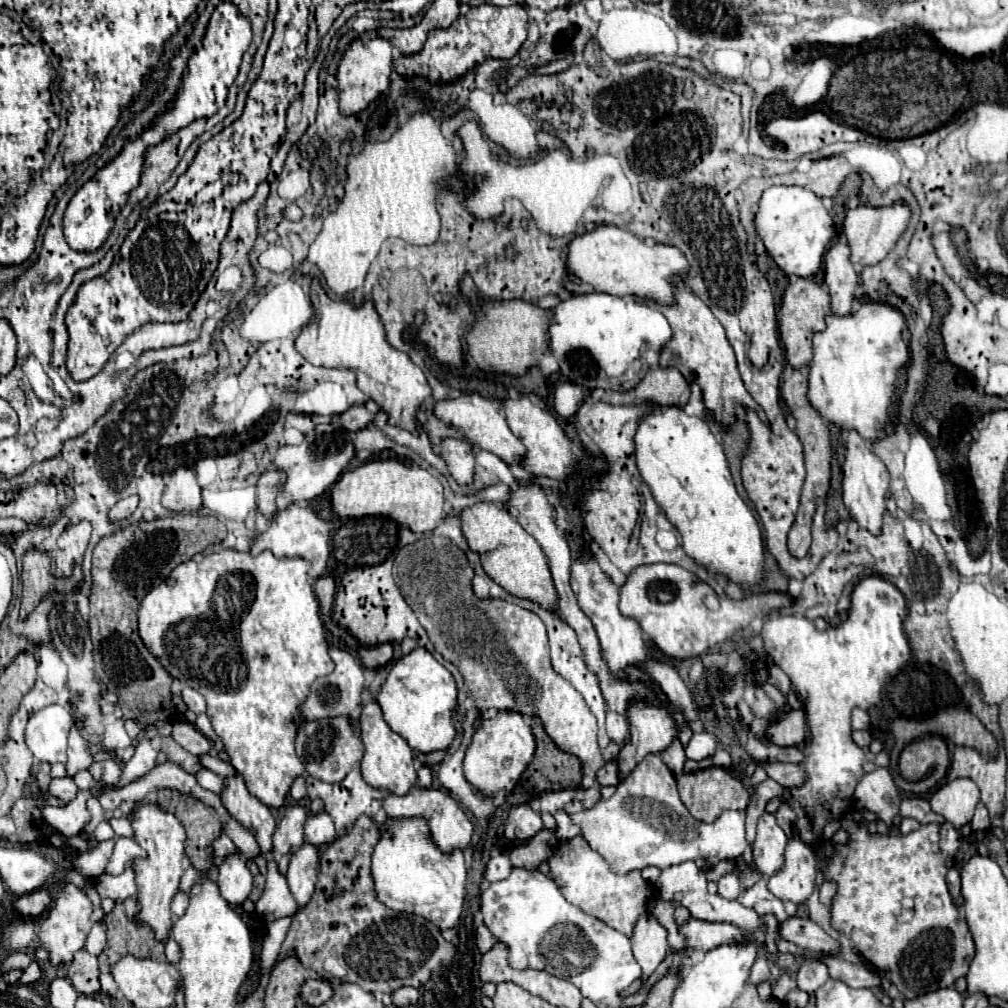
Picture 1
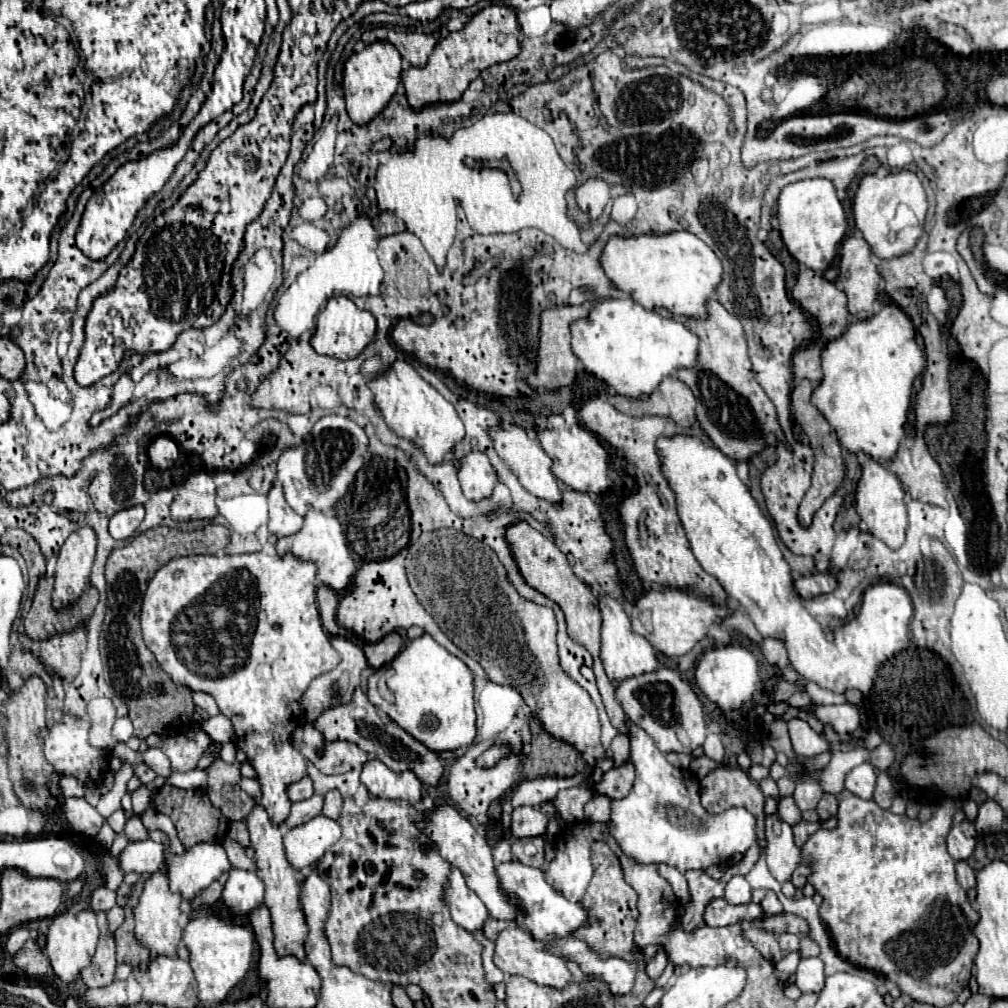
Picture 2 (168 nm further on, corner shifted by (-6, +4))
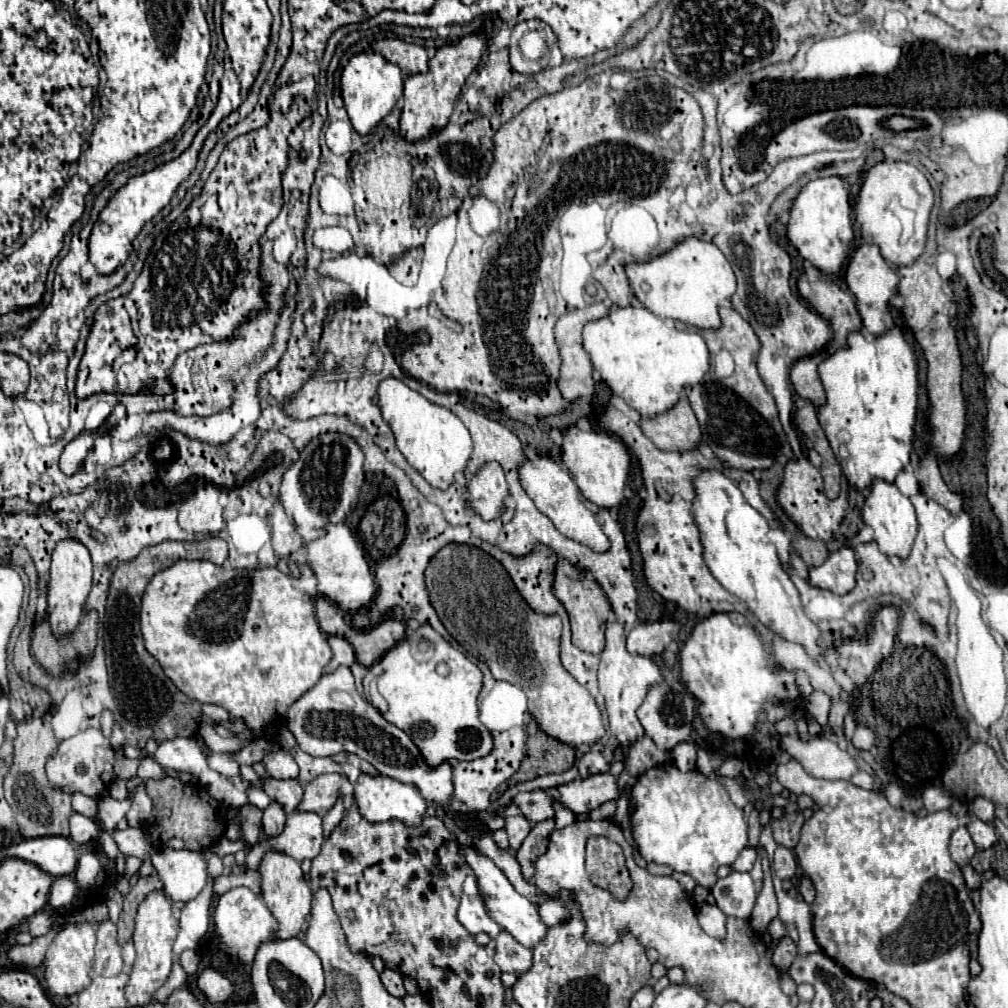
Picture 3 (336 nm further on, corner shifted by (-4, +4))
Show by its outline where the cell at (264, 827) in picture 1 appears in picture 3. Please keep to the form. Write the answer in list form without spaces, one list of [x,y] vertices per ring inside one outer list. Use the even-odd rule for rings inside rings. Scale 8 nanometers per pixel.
[[[275,851],[265,853],[261,865],[259,865],[259,873],[263,877],[263,901],[267,903],[269,911],[275,915],[275,919],[279,921],[279,939],[289,939],[289,937],[299,937],[305,921],[309,917],[311,911],[311,901],[313,901],[313,893],[303,877],[303,871],[299,867],[299,861],[295,861],[289,855],[279,855]]]

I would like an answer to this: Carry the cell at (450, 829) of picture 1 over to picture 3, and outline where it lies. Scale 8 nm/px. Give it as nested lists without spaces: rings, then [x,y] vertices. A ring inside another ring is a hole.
[[[471,845],[469,847],[461,847],[461,853],[465,855],[469,867],[475,871],[477,883],[481,887],[481,895],[485,899],[485,905],[491,913],[491,917],[505,929],[509,931],[521,945],[533,949],[535,945],[539,945],[545,937],[545,933],[549,931],[549,927],[543,923],[541,915],[539,915],[539,907],[535,903],[531,903],[527,897],[519,895],[513,885],[509,883],[509,879],[503,875],[503,871],[499,867],[495,867],[495,863],[491,859],[487,859],[485,855],[477,853]]]

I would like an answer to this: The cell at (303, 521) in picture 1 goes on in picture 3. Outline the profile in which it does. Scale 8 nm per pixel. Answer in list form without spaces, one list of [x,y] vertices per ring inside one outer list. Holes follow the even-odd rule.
[[[327,525],[327,535],[305,543],[297,553],[289,557],[289,567],[297,575],[299,567],[307,565],[317,575],[317,589],[323,597],[337,603],[343,611],[361,611],[367,609],[373,603],[373,597],[377,593],[375,577],[371,575],[369,561],[365,557],[365,551],[361,543],[355,539],[355,535],[349,531],[347,525]]]

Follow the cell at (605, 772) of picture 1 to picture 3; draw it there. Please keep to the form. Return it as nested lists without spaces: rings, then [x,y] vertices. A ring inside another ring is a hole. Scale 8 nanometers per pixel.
[[[595,751],[595,753],[585,753],[579,763],[579,775],[581,777],[589,777],[589,775],[595,775],[595,773],[607,773],[609,771],[609,761],[603,757],[603,753]]]

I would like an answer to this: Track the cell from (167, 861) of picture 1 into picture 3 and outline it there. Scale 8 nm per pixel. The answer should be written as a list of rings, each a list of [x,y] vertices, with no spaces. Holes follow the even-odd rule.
[[[153,891],[145,897],[145,901],[139,905],[137,919],[135,919],[135,933],[133,933],[133,943],[137,949],[137,959],[131,967],[129,981],[125,985],[125,997],[131,1005],[149,1005],[153,1003],[153,993],[167,981],[171,973],[171,963],[173,963],[173,943],[179,933],[179,921],[171,913],[171,901],[159,893]]]

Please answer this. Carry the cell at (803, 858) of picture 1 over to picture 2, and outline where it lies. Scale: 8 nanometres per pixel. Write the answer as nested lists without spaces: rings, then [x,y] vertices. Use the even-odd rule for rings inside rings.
[[[801,863],[801,865],[793,871],[793,875],[791,875],[791,883],[793,883],[797,889],[803,889],[803,887],[805,887],[805,883],[807,883],[809,873],[811,873],[811,865]]]

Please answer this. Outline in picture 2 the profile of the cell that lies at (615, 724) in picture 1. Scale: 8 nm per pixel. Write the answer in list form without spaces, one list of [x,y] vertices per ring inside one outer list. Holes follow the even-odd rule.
[[[631,721],[627,725],[627,737],[631,741],[631,763],[635,765],[635,783],[627,797],[611,801],[611,819],[609,835],[619,843],[621,851],[641,865],[649,863],[667,863],[677,867],[681,873],[689,869],[707,869],[711,865],[723,865],[735,853],[745,853],[757,839],[755,835],[755,817],[745,807],[733,807],[719,815],[707,813],[699,803],[699,781],[687,769],[673,767],[665,755],[657,749],[655,741]]]

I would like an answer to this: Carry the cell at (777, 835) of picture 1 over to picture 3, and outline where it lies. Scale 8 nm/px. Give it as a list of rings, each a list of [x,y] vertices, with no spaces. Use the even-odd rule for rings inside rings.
[[[779,845],[777,851],[775,851],[775,857],[773,857],[773,867],[775,867],[775,875],[779,879],[791,879],[795,875],[795,871],[797,871],[793,851]]]

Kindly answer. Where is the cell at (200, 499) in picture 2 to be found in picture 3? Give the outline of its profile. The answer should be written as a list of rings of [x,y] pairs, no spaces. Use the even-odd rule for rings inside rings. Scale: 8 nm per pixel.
[[[205,485],[185,499],[179,507],[179,525],[187,533],[219,533],[225,527],[219,489],[215,485]]]

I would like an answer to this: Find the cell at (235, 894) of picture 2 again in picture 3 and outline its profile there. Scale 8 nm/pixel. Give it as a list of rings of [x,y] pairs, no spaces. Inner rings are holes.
[[[235,887],[219,897],[217,909],[213,913],[213,923],[215,923],[215,933],[219,937],[219,949],[227,953],[233,961],[243,963],[243,965],[253,963],[255,953],[261,943],[277,941],[275,933],[279,927],[277,927],[275,917],[271,915],[263,899],[247,887]]]

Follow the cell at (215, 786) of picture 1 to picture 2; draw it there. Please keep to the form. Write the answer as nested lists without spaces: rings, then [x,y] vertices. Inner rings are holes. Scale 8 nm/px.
[[[241,779],[241,789],[245,791],[245,793],[249,793],[253,799],[257,799],[259,801],[259,797],[261,797],[261,789],[259,789],[259,781],[257,779]]]

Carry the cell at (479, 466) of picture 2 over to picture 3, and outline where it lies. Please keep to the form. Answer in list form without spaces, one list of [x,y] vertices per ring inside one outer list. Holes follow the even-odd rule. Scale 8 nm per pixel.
[[[499,463],[483,465],[469,481],[469,491],[471,491],[471,507],[485,521],[499,517],[505,509],[503,499],[509,495],[503,467]]]

